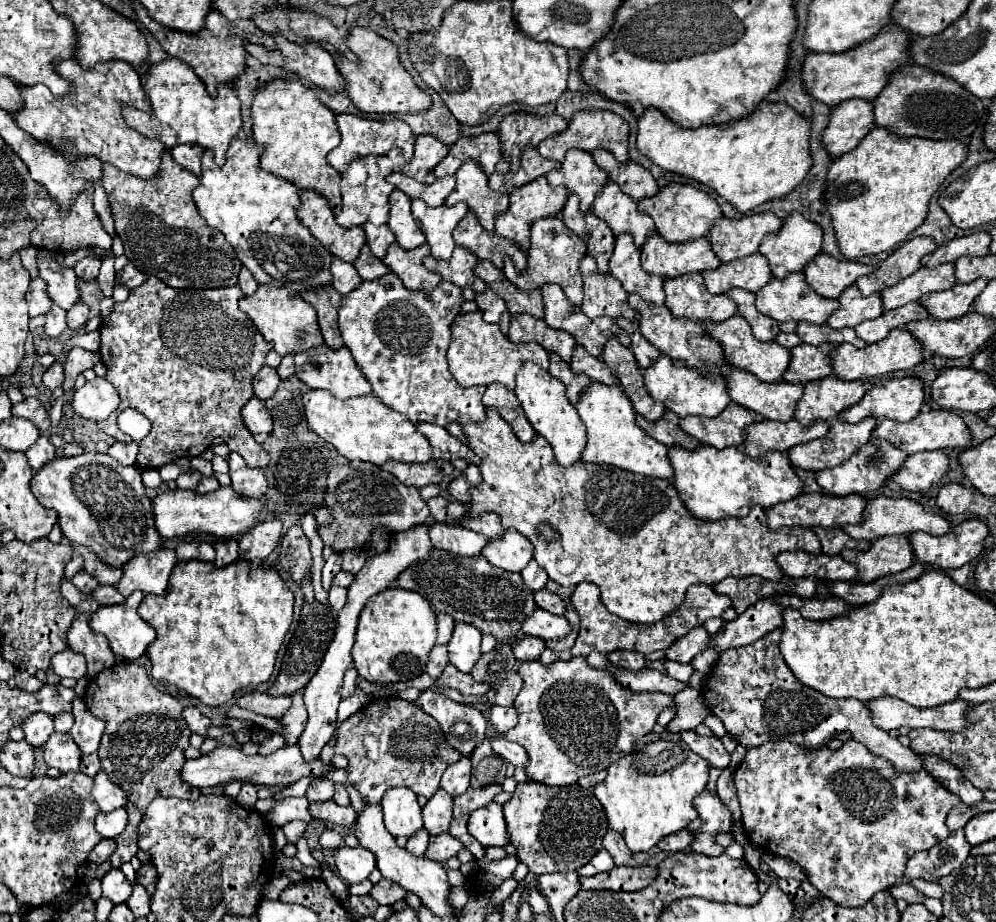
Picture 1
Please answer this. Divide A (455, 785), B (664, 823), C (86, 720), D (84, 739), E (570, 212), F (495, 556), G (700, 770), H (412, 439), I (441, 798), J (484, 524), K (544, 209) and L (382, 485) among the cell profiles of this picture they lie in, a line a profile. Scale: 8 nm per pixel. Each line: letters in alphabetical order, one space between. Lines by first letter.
A
B G
C D
E
F
H
I
J
K
L

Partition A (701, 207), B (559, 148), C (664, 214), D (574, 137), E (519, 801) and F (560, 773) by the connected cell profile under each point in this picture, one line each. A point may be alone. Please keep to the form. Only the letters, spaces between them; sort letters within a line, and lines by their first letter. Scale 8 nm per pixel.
A C
B D
E
F

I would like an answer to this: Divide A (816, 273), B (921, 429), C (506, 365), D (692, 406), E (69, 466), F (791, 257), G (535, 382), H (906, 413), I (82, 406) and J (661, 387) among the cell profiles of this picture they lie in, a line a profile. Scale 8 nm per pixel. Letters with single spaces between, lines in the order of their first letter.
A
B
C
D J
E
F
G
H
I

